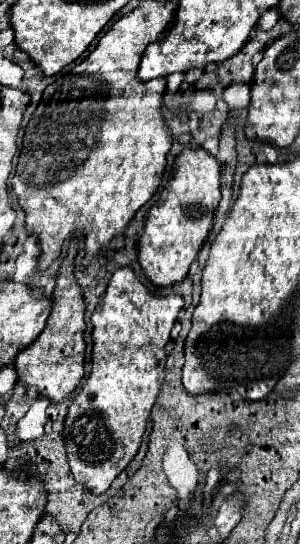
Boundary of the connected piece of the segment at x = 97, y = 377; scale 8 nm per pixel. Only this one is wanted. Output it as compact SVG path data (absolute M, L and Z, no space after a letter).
M122 267L112 275L104 297L100 299L96 311L92 313L92 323L94 323L92 371L68 409L62 435L74 479L84 487L90 487L90 491L96 495L104 493L110 487L110 483L118 477L118 473L122 473L138 453L150 411L164 383L164 367L166 367L164 347L170 341L172 325L182 307L184 299L180 295L156 297L148 293L148 289L136 279L130 267Z

